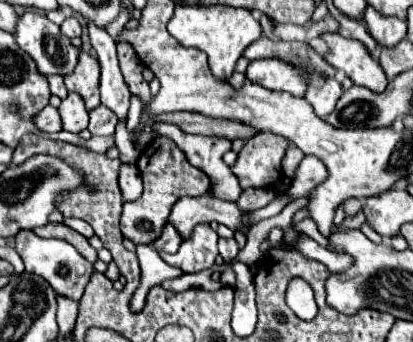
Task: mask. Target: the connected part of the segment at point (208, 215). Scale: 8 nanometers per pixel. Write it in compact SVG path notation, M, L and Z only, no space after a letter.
M207 194L197 196L197 198L179 198L179 202L173 206L171 216L169 216L169 224L175 226L175 230L179 232L179 236L183 240L187 240L193 232L193 228L201 222L219 222L229 226L231 230L243 230L247 228L245 222L245 214L237 208L235 202L225 202L225 200L217 200L211 198Z

